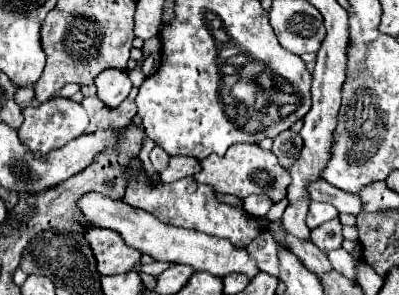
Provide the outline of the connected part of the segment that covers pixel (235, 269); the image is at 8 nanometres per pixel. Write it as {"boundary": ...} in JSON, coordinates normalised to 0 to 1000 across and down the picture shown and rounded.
{"boundary":[[[256,654],[206,661],[195,675],[195,708],[211,722],[216,749],[226,749],[231,763],[296,783],[326,837],[336,837],[351,858],[366,858],[396,885],[461,892],[461,898],[486,905],[491,919],[516,919],[516,925],[541,932],[541,939],[566,939],[576,925],[607,925],[622,946],[637,946],[647,925],[647,905],[627,878],[617,844],[591,844],[566,810],[546,810],[531,797],[496,790],[496,783],[471,783],[471,776],[436,769],[436,763],[416,763],[416,756],[396,749],[386,729],[376,729],[356,708],[341,708],[341,702],[326,702],[311,681],[286,681]]]}

